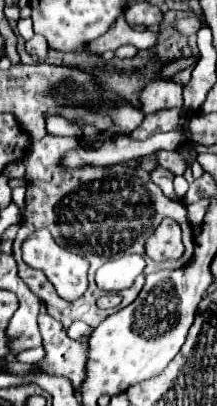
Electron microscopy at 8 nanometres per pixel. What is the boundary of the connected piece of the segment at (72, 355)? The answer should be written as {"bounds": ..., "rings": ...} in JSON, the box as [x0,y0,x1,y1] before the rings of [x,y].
{"bounds":[36,311,88,387],"rings":[[[44,311],[40,313],[38,323],[42,337],[46,337],[46,359],[36,367],[46,373],[66,375],[70,377],[74,387],[80,387],[84,381],[84,353],[88,351],[88,347],[70,339],[62,325]]]}

